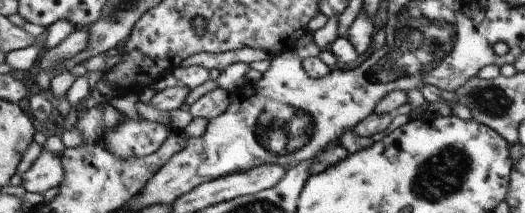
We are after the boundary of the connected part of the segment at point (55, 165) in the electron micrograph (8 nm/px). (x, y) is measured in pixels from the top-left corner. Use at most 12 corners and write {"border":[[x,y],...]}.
{"border":[[42,149],[21,190],[47,193],[65,179],[59,153]]}

